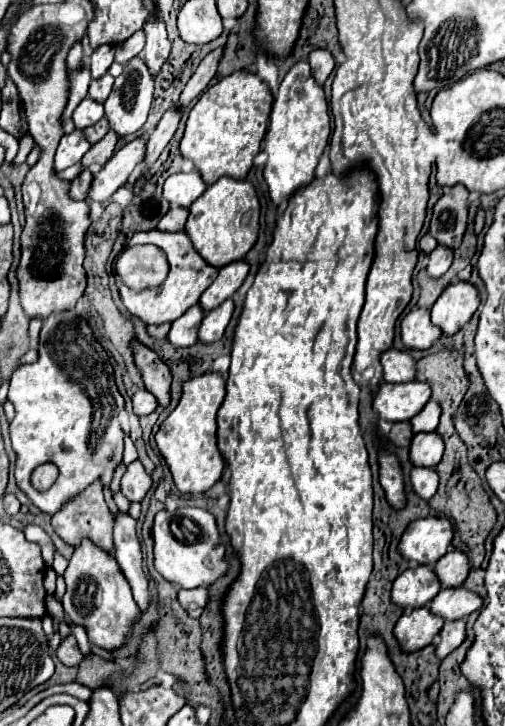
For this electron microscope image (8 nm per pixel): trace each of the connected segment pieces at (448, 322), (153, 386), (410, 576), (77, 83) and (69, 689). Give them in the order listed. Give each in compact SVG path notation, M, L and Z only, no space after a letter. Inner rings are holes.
M450 284L430 310L432 324L442 330L442 336L454 336L472 318L478 304L478 292L472 284Z
M130 340L130 348L134 352L134 364L144 380L146 390L156 396L160 406L166 406L170 400L170 382L172 382L168 366L160 362L158 356L138 340Z
M418 566L404 570L392 586L390 598L400 608L422 608L440 592L440 582L432 568Z
M82 66L78 70L68 70L68 104L62 112L62 124L66 124L72 118L74 108L80 104L80 100L86 96L88 92L88 84L90 84L90 70L88 66Z
M78 682L58 684L58 686L50 686L50 688L42 690L42 692L38 692L38 694L32 698L32 702L34 702L34 704L38 704L40 700L44 700L44 698L48 698L48 696L52 696L52 694L60 694L60 692L70 694L70 696L76 696L76 698L80 698L80 700L88 700L92 690L90 690L88 686L84 686L84 684L78 684Z

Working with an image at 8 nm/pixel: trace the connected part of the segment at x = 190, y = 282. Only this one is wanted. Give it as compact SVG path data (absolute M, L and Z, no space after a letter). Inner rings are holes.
M152 230L152 244L162 246L166 256L168 256L168 260L170 260L170 272L168 272L166 282L158 290L144 290L144 292L132 292L130 288L120 284L118 292L120 292L122 304L126 306L126 310L132 316L136 316L138 320L142 320L144 324L166 324L166 322L174 322L190 306L198 304L198 298L202 296L202 292L218 276L218 270L204 262L204 258L194 250L194 246L192 246L190 238L186 236L186 232Z

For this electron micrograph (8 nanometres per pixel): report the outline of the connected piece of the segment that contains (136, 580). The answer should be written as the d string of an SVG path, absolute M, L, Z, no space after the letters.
M114 514L114 554L116 560L132 586L134 600L140 610L148 606L148 580L142 572L142 554L136 538L136 522L130 514Z

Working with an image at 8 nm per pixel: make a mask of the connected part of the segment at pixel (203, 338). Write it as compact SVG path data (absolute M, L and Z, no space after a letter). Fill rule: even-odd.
M226 300L224 304L220 304L212 312L208 312L200 324L200 330L198 330L198 342L212 344L212 342L220 340L224 334L224 328L230 322L232 310L234 310L234 300Z

